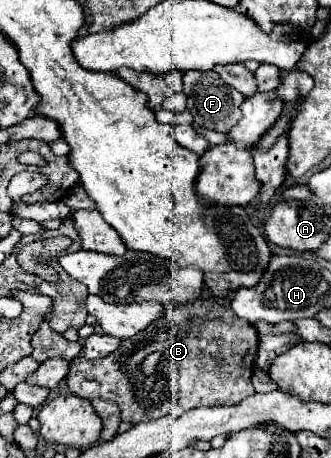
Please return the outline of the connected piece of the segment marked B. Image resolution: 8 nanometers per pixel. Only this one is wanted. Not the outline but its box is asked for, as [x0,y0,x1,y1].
[66,298,258,424]

